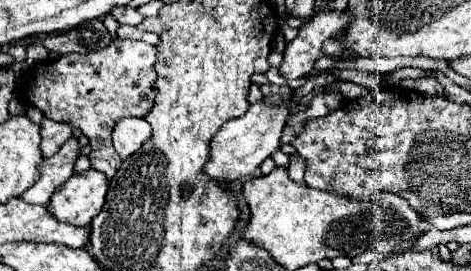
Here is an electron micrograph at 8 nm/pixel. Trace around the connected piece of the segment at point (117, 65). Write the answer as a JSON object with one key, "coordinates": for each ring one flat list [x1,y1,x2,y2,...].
{"coordinates":[[114,39,106,49,88,55,62,55,54,61,32,65,20,87,20,97,40,109,44,117,68,123,90,141,88,159,92,169,106,175,110,181,122,165,120,155,112,149,112,129,124,117,144,117,152,107,152,81,156,47,144,41]]}

